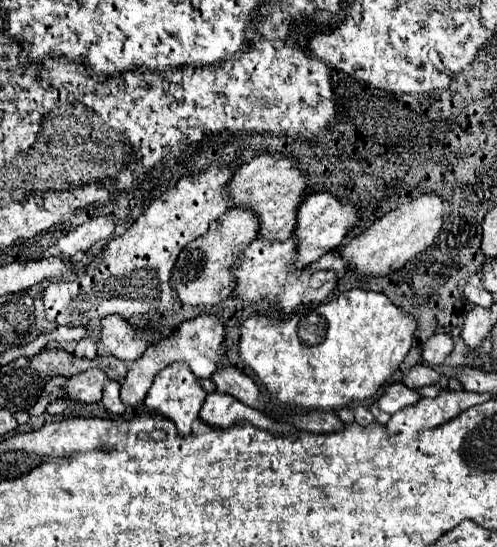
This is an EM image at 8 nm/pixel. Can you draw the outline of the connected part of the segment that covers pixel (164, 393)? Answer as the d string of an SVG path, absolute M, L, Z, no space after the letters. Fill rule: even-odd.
M171 364L169 368L163 368L155 376L143 404L147 406L149 412L155 412L155 414L165 416L171 422L175 422L181 436L189 436L191 434L191 424L193 424L193 420L197 420L197 412L201 410L201 404L205 402L205 396L207 396L207 392L199 386L197 378L189 372L189 368L185 368L185 364Z

